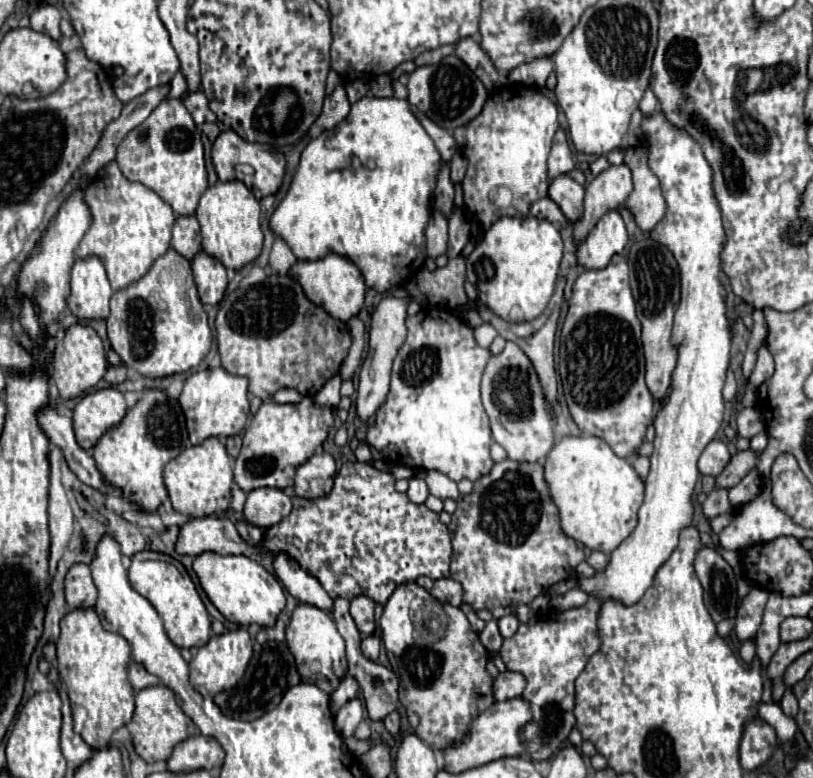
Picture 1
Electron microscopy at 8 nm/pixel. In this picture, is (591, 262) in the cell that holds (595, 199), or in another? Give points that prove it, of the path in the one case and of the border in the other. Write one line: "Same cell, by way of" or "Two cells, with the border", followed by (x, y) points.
Two cells, with the border (575, 241), (584, 240), (590, 233), (590, 230), (596, 226), (596, 222), (606, 212), (620, 209)

